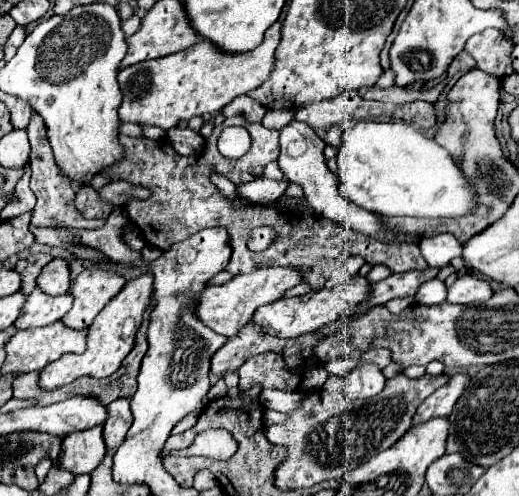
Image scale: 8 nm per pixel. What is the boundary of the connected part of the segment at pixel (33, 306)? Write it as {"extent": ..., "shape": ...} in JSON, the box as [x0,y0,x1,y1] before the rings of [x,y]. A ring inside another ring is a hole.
{"extent":[16,287,72,329],"shape":[[[38,287],[28,295],[22,315],[16,319],[18,329],[28,327],[44,327],[54,321],[60,321],[72,307],[72,295],[44,295],[44,291],[38,291]]]}

